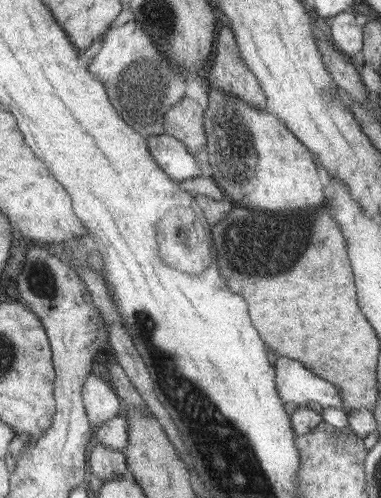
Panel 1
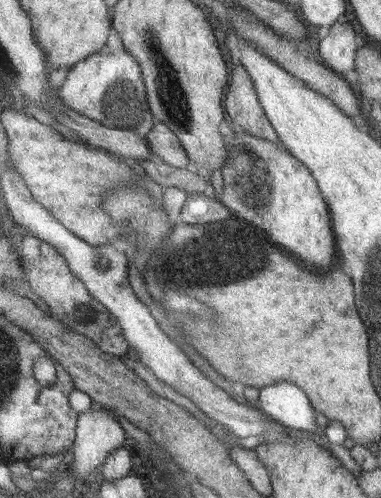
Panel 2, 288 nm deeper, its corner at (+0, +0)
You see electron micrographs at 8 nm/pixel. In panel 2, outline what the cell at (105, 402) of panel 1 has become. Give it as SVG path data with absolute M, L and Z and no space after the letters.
M89 410L81 414L79 428L77 428L77 442L71 446L71 466L73 474L79 482L85 482L87 476L97 474L105 462L111 458L111 454L119 448L127 448L125 440L125 428L119 424L119 420L109 410Z

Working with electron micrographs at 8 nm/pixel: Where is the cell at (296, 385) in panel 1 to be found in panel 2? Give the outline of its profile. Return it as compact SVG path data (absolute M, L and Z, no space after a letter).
M277 382L273 386L259 390L259 408L277 424L285 428L295 430L307 430L315 432L327 448L333 452L333 456L341 462L345 470L349 470L353 476L361 472L357 462L349 456L349 450L343 448L343 444L333 444L325 438L325 432L315 426L315 408L309 404L309 396L301 388L297 388L291 382Z

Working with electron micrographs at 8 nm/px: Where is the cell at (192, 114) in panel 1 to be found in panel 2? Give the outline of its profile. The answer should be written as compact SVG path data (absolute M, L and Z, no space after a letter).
M163 122L155 124L153 132L147 134L147 140L149 140L149 146L151 146L155 158L159 158L175 168L181 168L181 170L185 170L185 166L189 166L189 162L191 162L189 152L183 148L181 140Z

